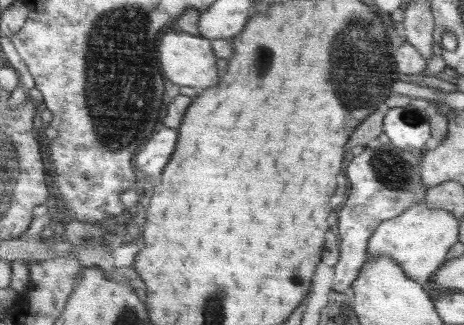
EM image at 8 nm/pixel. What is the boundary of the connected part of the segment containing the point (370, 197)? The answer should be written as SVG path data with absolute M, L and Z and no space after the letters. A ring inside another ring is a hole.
M380 143L371 144L369 149L365 149L361 155L353 157L347 165L347 180L350 184L349 194L345 206L339 213L337 221L338 231L341 239L340 258L334 266L332 285L329 290L349 293L350 286L356 281L357 273L367 259L367 245L369 238L373 235L377 226L384 221L394 219L409 209L409 207L424 203L427 187L421 180L420 167L421 153L407 149L398 149L392 144L382 145Z

